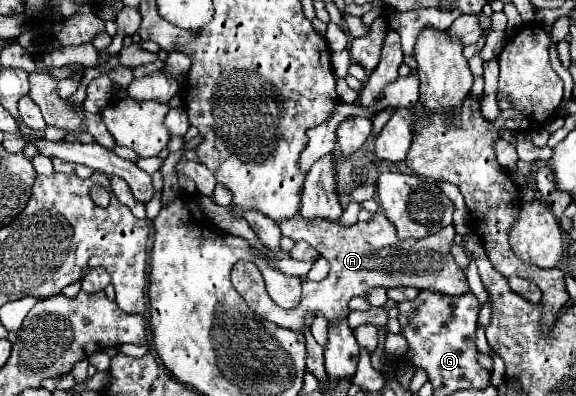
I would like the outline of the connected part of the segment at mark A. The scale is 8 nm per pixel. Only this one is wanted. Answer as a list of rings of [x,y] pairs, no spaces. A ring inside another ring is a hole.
[[[375,213],[371,221],[355,223],[353,227],[341,227],[335,221],[325,221],[325,219],[301,219],[301,215],[295,215],[293,219],[283,219],[279,227],[281,227],[281,233],[285,233],[293,241],[307,241],[331,265],[329,275],[322,281],[302,282],[299,305],[285,311],[283,307],[277,307],[269,299],[265,291],[265,281],[255,263],[251,261],[235,263],[231,271],[231,281],[237,293],[247,301],[247,305],[253,311],[257,311],[259,317],[279,327],[305,333],[307,313],[315,317],[323,315],[329,323],[343,321],[350,313],[347,303],[351,297],[367,295],[369,289],[375,289],[375,287],[385,287],[385,289],[415,287],[415,289],[429,289],[443,295],[463,295],[469,291],[469,285],[465,277],[461,275],[461,269],[453,263],[453,257],[449,255],[449,247],[455,237],[453,225],[447,225],[425,239],[399,239],[393,223],[383,213]]]

